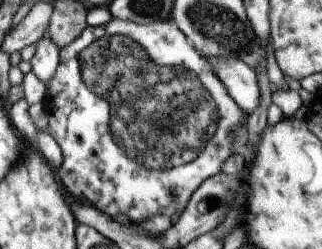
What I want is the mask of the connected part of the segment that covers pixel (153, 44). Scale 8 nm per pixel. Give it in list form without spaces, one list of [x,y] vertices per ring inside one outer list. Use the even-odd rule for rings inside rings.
[[[112,17],[105,24],[86,26],[70,43],[59,49],[55,74],[45,87],[42,107],[47,117],[48,135],[54,138],[62,154],[62,161],[57,167],[57,172],[63,189],[76,201],[84,201],[110,217],[118,213],[125,214],[129,224],[135,225],[155,215],[164,214],[168,217],[174,213],[179,215],[198,185],[207,177],[218,174],[222,162],[231,156],[232,131],[240,125],[240,121],[246,120],[243,111],[232,101],[205,57],[202,57],[202,54],[186,41],[184,34],[171,19],[137,24]]]

